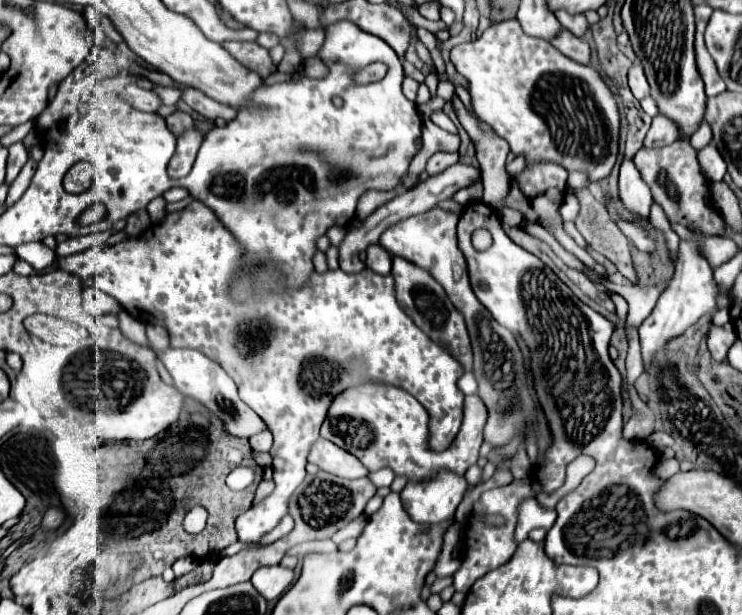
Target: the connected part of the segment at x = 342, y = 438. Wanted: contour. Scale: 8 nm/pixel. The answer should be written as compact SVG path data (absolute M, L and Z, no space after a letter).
M369 381L355 385L353 389L345 389L333 399L321 427L321 437L353 453L369 471L391 467L395 475L409 475L413 481L423 481L425 475L433 477L439 469L465 475L465 471L477 463L487 411L477 395L470 395L465 396L463 413L460 431L452 445L443 453L435 453L427 449L427 411L407 391Z

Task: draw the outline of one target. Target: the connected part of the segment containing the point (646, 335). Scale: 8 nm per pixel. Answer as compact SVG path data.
M681 241L679 245L679 261L675 267L675 275L669 281L667 289L659 295L655 309L651 315L641 323L639 337L641 337L641 351L643 351L643 363L645 367L653 361L655 353L665 347L665 343L677 335L681 335L687 327L697 323L701 315L713 313L717 309L717 299L721 295L719 285L713 279L713 271L705 257L701 255L701 247L697 243Z

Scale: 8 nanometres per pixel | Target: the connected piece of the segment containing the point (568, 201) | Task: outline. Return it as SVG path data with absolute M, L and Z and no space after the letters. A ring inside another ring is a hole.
M573 193L565 195L565 201L561 203L561 219L563 221L573 221L577 217L577 199Z

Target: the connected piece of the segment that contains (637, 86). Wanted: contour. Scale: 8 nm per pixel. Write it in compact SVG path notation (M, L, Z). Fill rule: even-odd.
M633 63L633 67L629 69L629 87L631 87L635 99L643 99L649 95L649 83L645 79L641 63Z

